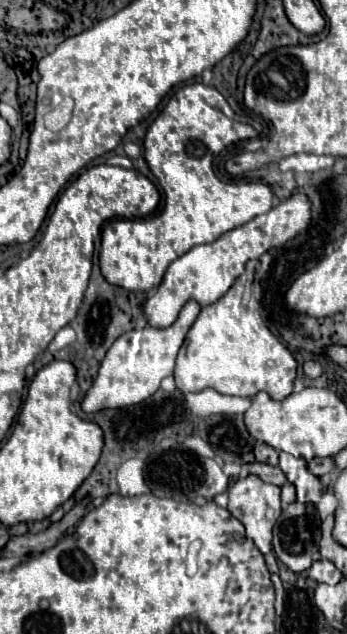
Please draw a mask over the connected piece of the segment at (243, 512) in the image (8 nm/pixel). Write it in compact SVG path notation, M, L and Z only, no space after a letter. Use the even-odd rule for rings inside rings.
M247 475L245 479L237 479L229 491L229 513L243 523L247 537L255 543L255 547L261 553L271 553L271 531L281 515L281 499L277 485L265 483L257 475Z

